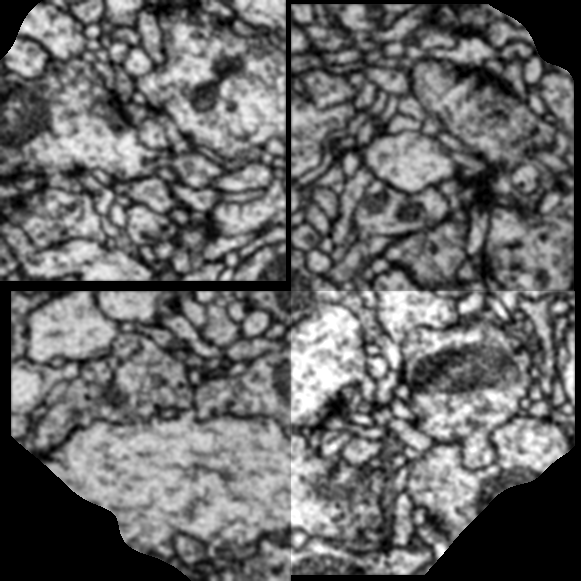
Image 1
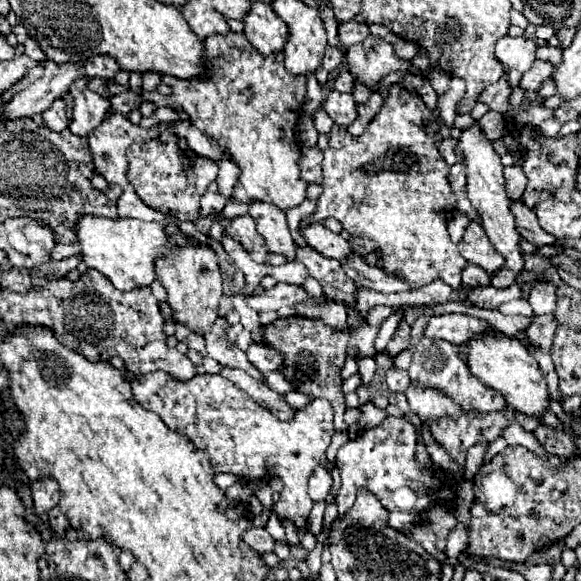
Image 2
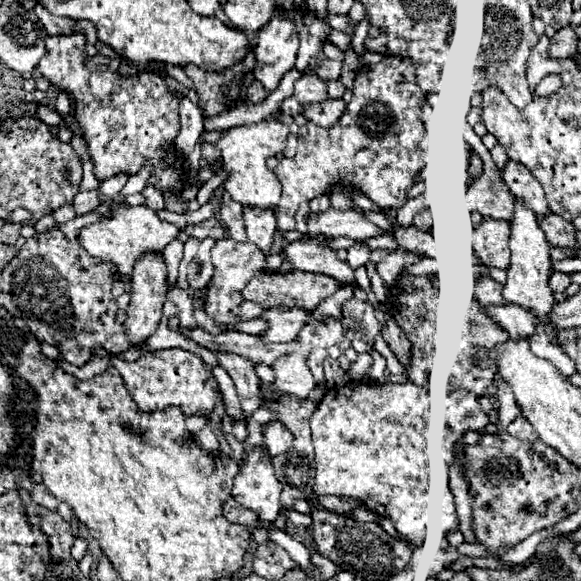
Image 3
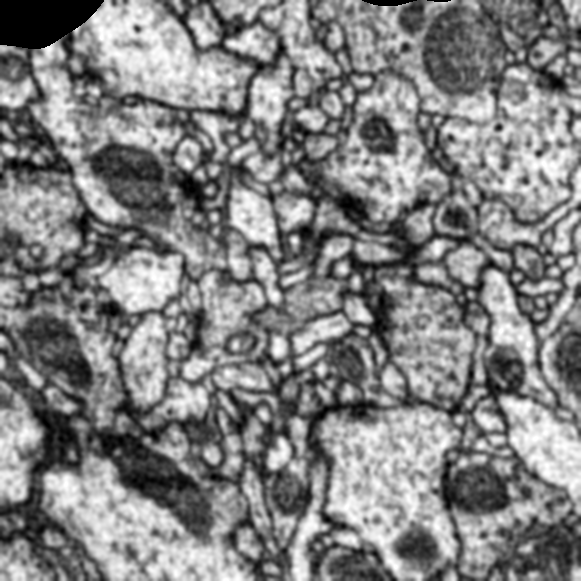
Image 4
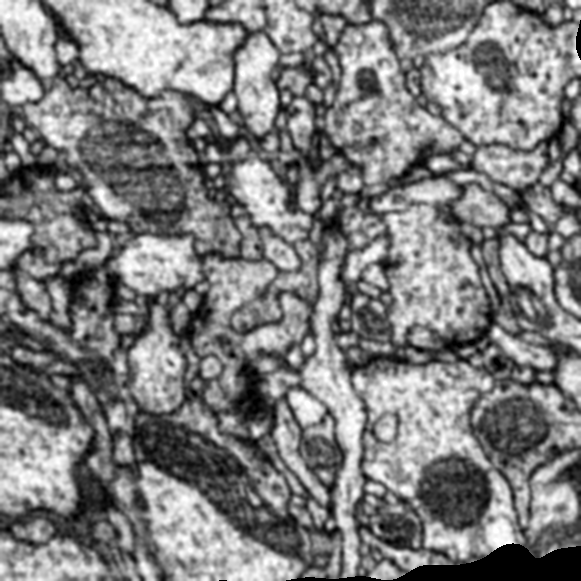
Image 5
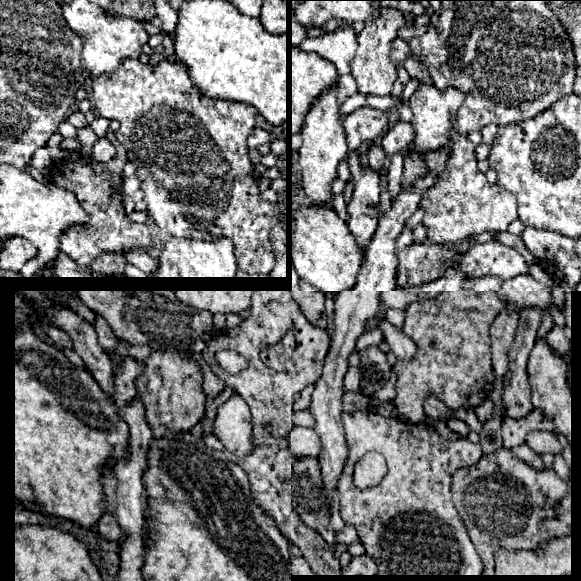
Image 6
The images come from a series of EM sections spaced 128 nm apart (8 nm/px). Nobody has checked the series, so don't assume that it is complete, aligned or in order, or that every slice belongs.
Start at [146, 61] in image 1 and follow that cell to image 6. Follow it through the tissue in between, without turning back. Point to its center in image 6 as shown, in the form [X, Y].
[365, 125]

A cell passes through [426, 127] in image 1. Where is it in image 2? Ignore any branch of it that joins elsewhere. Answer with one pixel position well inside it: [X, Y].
[541, 332]

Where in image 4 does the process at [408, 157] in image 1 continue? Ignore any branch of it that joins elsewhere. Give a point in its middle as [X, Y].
[554, 452]

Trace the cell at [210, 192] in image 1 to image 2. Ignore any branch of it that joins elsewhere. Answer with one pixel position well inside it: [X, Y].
[331, 275]

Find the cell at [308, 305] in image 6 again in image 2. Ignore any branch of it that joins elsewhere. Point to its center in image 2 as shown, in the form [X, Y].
[272, 224]

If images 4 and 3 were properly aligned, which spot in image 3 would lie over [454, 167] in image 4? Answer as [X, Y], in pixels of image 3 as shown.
[491, 152]

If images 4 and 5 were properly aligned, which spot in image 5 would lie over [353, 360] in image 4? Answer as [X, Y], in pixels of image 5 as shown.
[366, 309]

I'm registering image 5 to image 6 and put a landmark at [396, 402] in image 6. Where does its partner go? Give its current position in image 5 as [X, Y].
[399, 353]

